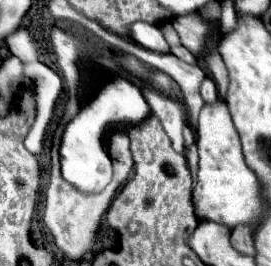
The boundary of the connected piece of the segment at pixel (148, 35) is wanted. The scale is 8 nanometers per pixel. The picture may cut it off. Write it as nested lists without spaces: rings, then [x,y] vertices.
[[[133,22],[129,26],[127,36],[137,42],[139,46],[147,48],[147,50],[157,50],[157,52],[169,52],[169,46],[159,30],[159,26],[153,24],[145,24],[145,22]]]

